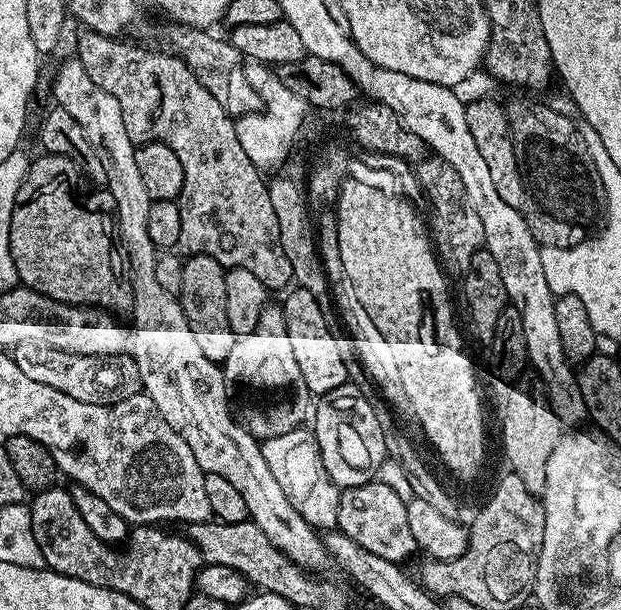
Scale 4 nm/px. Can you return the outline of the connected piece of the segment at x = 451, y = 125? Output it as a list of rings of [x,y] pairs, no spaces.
[[[377,67],[369,71],[370,93],[374,96],[371,98],[388,106],[395,117],[421,139],[423,146],[430,148],[431,145],[434,148],[431,150],[437,156],[456,167],[460,183],[464,183],[464,191],[468,195],[468,203],[472,203],[472,211],[480,215],[480,223],[484,227],[484,247],[500,267],[507,302],[520,311],[520,319],[524,323],[526,356],[533,372],[545,385],[546,396],[555,415],[562,423],[585,418],[586,404],[580,395],[578,379],[560,343],[560,327],[556,327],[554,306],[556,296],[549,290],[544,277],[540,246],[532,231],[528,231],[525,212],[517,205],[504,203],[504,199],[500,199],[496,192],[492,171],[488,171],[488,162],[484,160],[484,155],[480,155],[480,147],[476,147],[476,139],[472,139],[472,131],[468,127],[467,104],[456,99],[449,85],[437,85]]]

